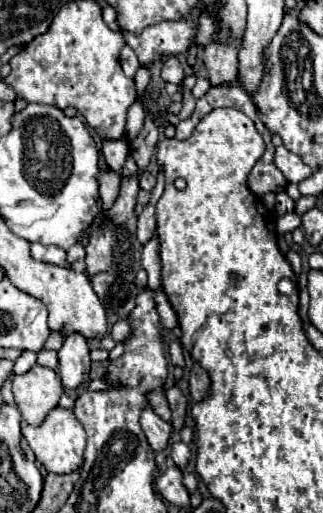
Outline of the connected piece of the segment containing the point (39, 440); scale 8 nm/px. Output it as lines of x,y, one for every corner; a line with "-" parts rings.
53,408
41,426
23,426
23,436
27,438
31,450
35,452
37,460
53,474
69,474
83,464
83,450
87,444
87,434
83,426
77,422
75,414
65,408

